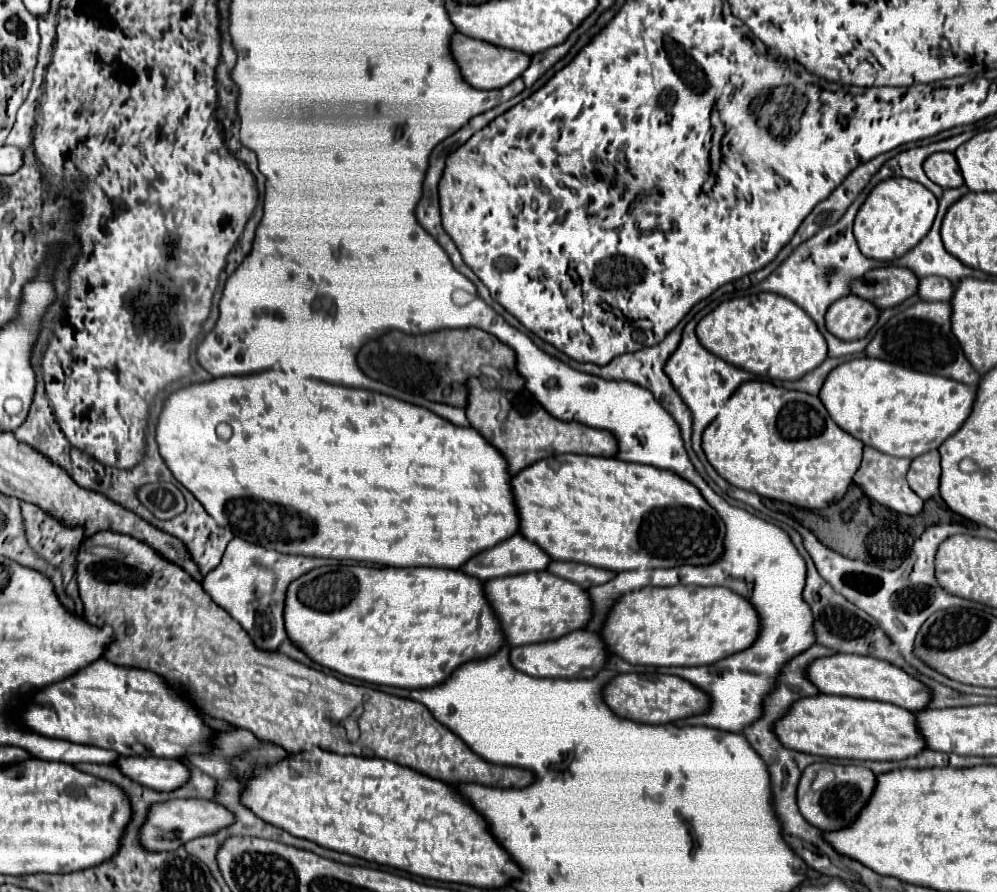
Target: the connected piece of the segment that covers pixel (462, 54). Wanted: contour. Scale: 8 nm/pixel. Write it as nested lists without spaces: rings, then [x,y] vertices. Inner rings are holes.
[[[460,32],[452,36],[452,54],[456,56],[456,62],[462,70],[464,80],[480,90],[494,90],[494,88],[508,86],[508,82],[514,82],[514,78],[522,76],[522,72],[528,68],[528,58],[530,58],[524,52],[494,46],[484,40],[476,40],[466,34],[460,34]]]

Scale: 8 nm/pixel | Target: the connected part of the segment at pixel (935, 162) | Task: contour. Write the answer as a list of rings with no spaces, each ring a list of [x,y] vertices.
[[[936,152],[924,162],[926,176],[942,188],[958,188],[964,184],[956,156],[952,152]]]

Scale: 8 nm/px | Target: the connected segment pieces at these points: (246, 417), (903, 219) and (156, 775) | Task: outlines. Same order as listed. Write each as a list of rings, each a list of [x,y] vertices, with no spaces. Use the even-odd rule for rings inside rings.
[[[260,372],[252,376],[224,376],[214,378],[210,382],[200,382],[176,390],[164,402],[164,410],[156,428],[156,442],[160,446],[160,454],[172,470],[174,478],[184,484],[206,508],[206,512],[222,526],[228,522],[228,528],[234,536],[242,536],[252,544],[260,544],[262,548],[276,550],[282,554],[304,554],[304,556],[320,556],[320,558],[336,558],[336,560],[358,560],[358,562],[374,562],[382,566],[436,566],[436,568],[460,568],[472,556],[512,538],[520,532],[520,516],[514,502],[512,492],[512,476],[508,474],[508,462],[504,462],[504,454],[496,450],[478,430],[472,426],[452,426],[452,422],[444,422],[438,414],[432,414],[428,408],[384,396],[380,392],[360,390],[360,388],[344,388],[336,384],[324,384],[322,380],[298,378],[294,374],[284,372]],[[226,422],[232,426],[234,434],[230,440],[220,440],[216,436],[216,426]]]
[[[888,178],[880,182],[866,198],[854,220],[854,236],[860,252],[868,258],[892,262],[912,250],[932,228],[938,200],[922,184],[906,178]]]
[[[126,758],[118,760],[118,768],[122,774],[140,782],[148,788],[160,792],[172,792],[182,788],[190,780],[190,770],[180,760],[166,760],[166,758]]]

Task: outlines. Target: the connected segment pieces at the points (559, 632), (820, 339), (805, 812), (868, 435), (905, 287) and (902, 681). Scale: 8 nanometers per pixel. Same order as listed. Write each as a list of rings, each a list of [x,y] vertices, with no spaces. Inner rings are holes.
[[[546,570],[488,580],[484,582],[484,590],[490,604],[494,606],[494,612],[500,618],[510,646],[558,640],[564,634],[586,628],[594,614],[592,600],[588,598],[588,592],[584,588],[554,574],[548,574]]]
[[[772,292],[722,302],[698,322],[696,334],[706,350],[728,364],[776,380],[800,380],[828,358],[828,344],[812,318],[788,298]]]
[[[816,762],[810,764],[798,784],[798,808],[802,812],[802,816],[816,826],[818,830],[824,832],[836,832],[836,830],[844,830],[848,826],[852,826],[852,822],[856,822],[856,818],[860,816],[860,812],[864,810],[864,806],[870,802],[872,794],[876,790],[876,774],[864,766],[842,766],[842,764],[826,764],[826,762]],[[828,768],[836,774],[836,780],[822,792],[814,792],[812,790],[812,782],[816,778],[816,772]]]
[[[856,358],[836,366],[828,374],[818,396],[824,402],[832,420],[842,430],[862,440],[866,446],[872,446],[890,456],[918,458],[920,454],[926,454],[928,450],[940,448],[946,438],[950,438],[952,434],[960,430],[960,426],[972,414],[972,406],[976,400],[976,386],[968,386],[964,382],[956,382],[950,378],[940,378],[936,374],[916,372],[912,368],[890,364],[886,360]]]
[[[900,266],[874,268],[864,278],[852,284],[852,292],[860,298],[870,300],[878,308],[892,308],[908,300],[918,292],[918,276]]]
[[[834,654],[828,658],[820,658],[820,660],[812,662],[812,666],[808,668],[808,678],[820,688],[820,692],[824,690],[824,694],[880,700],[880,702],[896,704],[910,712],[926,710],[928,702],[932,700],[932,690],[928,690],[928,686],[924,686],[920,680],[906,674],[902,668],[898,668],[886,660],[872,658],[872,656]]]

